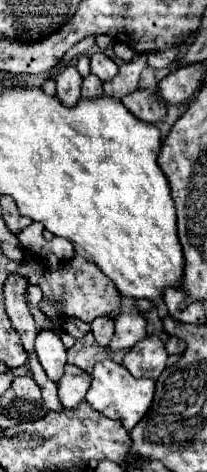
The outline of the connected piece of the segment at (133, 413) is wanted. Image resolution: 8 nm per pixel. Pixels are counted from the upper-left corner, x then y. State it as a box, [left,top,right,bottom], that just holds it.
[86,360,154,432]

